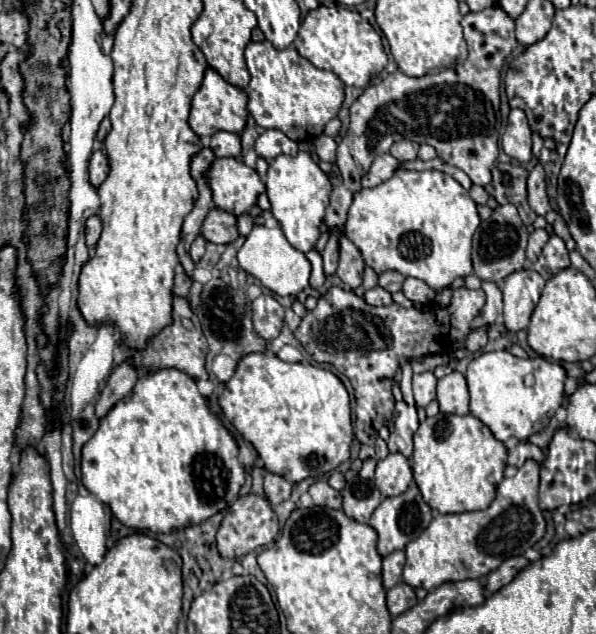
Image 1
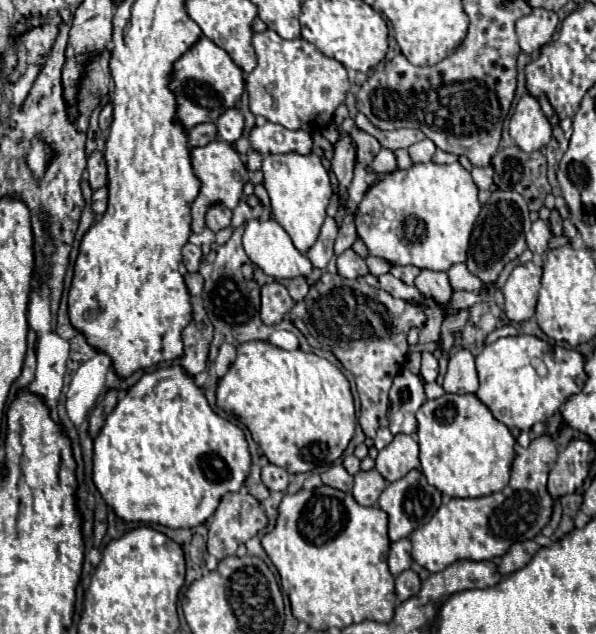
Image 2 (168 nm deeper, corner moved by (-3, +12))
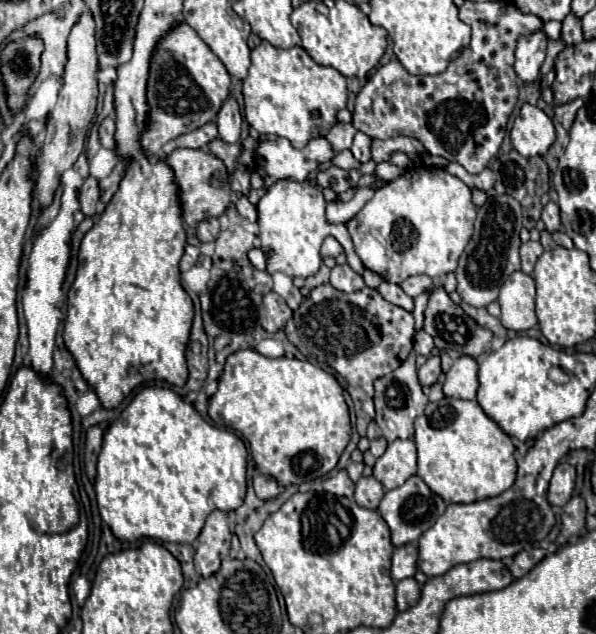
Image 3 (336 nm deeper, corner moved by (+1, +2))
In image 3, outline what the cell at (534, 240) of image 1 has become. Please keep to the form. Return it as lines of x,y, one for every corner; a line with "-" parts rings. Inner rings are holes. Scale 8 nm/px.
528,240
520,246
520,258
522,258
522,272
526,274
532,274
534,270
534,264
536,260
540,258
540,254
544,252
542,244
540,242
534,242
534,240

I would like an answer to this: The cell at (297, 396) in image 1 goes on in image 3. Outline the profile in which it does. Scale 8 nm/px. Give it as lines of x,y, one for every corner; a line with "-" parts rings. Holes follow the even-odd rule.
238,350
228,356
216,394
210,398
208,414
216,426
240,432
252,450
256,468
262,474
274,476
280,486
302,484
326,476
336,464
346,444
350,442
351,422
346,400
338,380
308,360
296,358
266,358
256,350

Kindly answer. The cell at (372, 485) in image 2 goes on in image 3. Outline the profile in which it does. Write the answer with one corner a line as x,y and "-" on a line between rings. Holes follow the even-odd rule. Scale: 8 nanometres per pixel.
370,476
370,478
360,478
356,482
356,490
354,490
354,500
358,506
368,508
368,510
376,510
380,504
380,498
384,498
384,488
382,484

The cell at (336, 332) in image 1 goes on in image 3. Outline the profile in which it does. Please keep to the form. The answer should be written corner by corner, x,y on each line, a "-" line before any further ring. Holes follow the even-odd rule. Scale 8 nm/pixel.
330,284
316,286
308,298
302,302
298,308
300,312
300,324
298,324
298,342
296,348
308,356
308,352
316,358
316,362
328,364
334,368
348,384
348,392
354,400
354,410
356,410
356,424
358,424
358,434
366,436
368,424
374,420
374,382
376,378
382,378
384,374
390,374
400,366
400,362
406,360
406,356
412,350
412,336
414,336
414,316
406,312
400,306
394,306
386,302
378,290
374,288
362,288
352,294
344,294
336,290

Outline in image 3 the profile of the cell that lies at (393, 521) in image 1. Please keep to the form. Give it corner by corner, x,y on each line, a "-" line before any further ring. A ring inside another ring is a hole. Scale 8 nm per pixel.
412,476
408,478
402,486
388,490
378,506
380,516
386,520
386,524
390,526
392,532
392,544
394,546
404,546
410,544
414,540
420,538
420,534
424,534
428,528
434,526
436,518
440,518
446,510
446,504
442,502
440,496
436,496
420,476

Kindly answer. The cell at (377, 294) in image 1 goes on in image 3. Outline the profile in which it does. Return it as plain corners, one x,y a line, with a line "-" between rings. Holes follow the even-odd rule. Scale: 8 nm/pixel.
382,282
382,284
378,286
378,292
380,292
380,294
382,294
382,298
384,298
384,300
388,300
390,304
396,304
396,306
400,306
400,308
408,310
408,312
412,312
412,310
414,310
414,300
412,300
408,294
404,294
404,290
402,290
398,284

